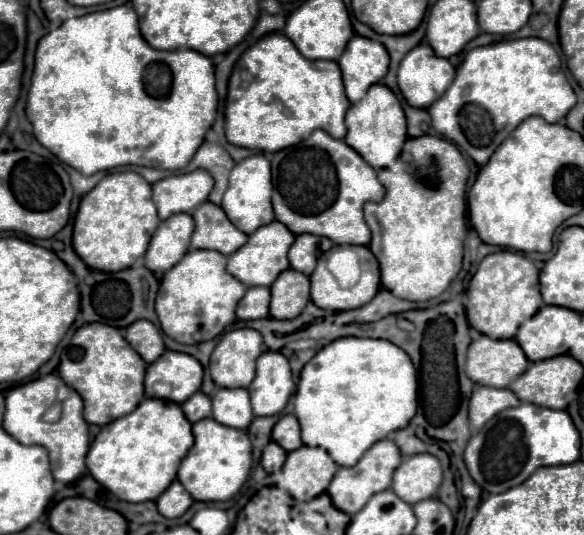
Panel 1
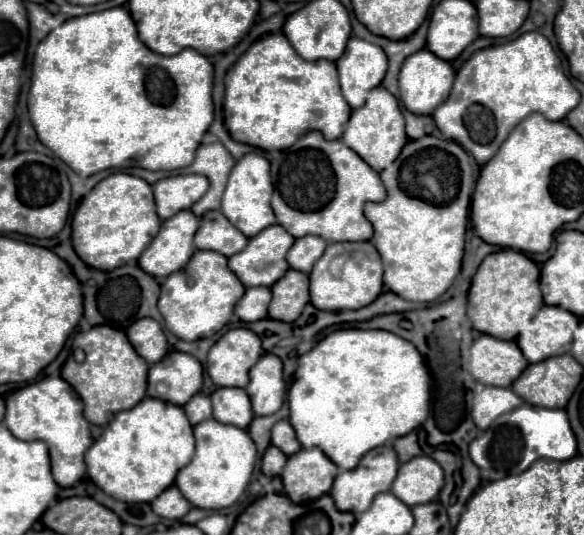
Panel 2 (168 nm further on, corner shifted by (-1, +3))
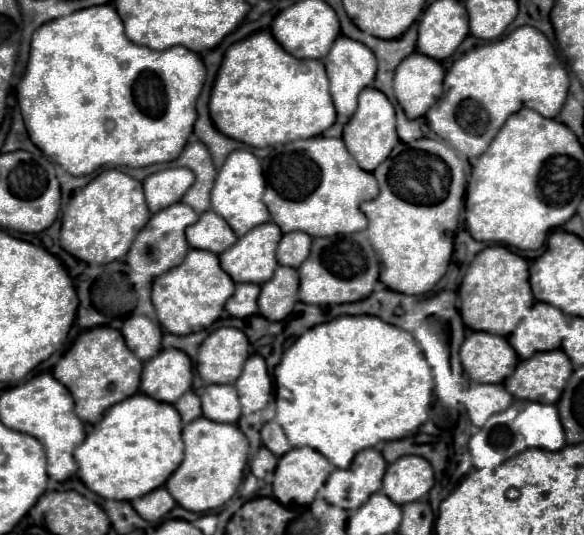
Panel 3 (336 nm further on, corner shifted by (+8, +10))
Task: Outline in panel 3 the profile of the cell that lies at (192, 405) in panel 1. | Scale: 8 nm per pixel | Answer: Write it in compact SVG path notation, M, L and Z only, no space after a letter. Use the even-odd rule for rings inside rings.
M193 390L185 392L173 406L177 408L177 412L181 414L181 420L185 424L189 424L191 420L201 416L201 400L199 400L199 396Z

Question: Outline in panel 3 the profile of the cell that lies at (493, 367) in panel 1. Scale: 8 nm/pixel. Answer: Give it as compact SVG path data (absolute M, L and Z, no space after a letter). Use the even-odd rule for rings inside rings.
M469 332L461 346L465 374L479 384L499 384L513 374L519 362L507 338L489 332Z

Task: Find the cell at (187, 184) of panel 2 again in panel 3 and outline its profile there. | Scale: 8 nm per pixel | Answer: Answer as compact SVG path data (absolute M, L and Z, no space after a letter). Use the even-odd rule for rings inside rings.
M167 168L167 170L159 170L151 174L143 182L149 210L159 212L179 202L185 190L189 190L189 186L193 186L193 172L185 168Z

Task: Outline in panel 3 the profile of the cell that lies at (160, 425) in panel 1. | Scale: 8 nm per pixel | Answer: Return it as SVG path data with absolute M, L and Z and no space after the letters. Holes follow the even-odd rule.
M133 394L125 402L111 406L97 428L75 450L79 478L101 498L133 500L163 486L183 460L183 422L175 406L157 402L147 394Z

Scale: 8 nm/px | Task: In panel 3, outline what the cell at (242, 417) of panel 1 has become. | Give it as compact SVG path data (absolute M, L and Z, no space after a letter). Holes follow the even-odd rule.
M209 384L199 392L203 404L203 416L215 422L229 422L235 424L241 416L241 406L237 398L237 390L231 384L217 386Z

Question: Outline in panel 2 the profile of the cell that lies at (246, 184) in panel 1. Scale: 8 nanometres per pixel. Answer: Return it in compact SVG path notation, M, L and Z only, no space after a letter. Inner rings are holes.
M246 153L242 159L236 161L236 165L230 173L226 193L222 195L222 209L220 211L238 231L242 231L250 239L250 237L258 235L262 229L276 223L274 211L270 207L270 197L272 197L270 163L258 153Z

